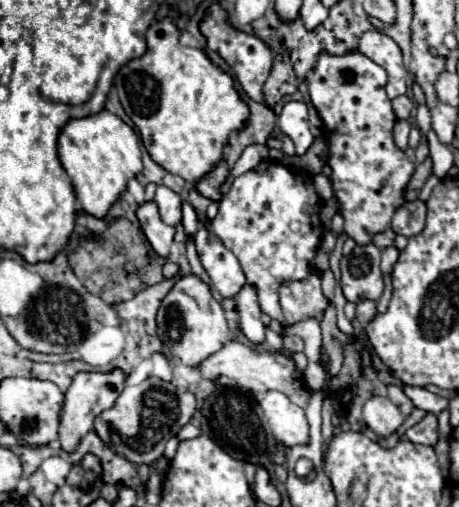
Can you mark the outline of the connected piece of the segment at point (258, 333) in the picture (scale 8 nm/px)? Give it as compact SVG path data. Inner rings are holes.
M246 283L238 295L234 297L236 301L236 311L240 315L240 329L242 333L248 337L248 341L252 341L254 345L264 341L264 325L260 321L260 307L258 307L258 295L254 285Z

